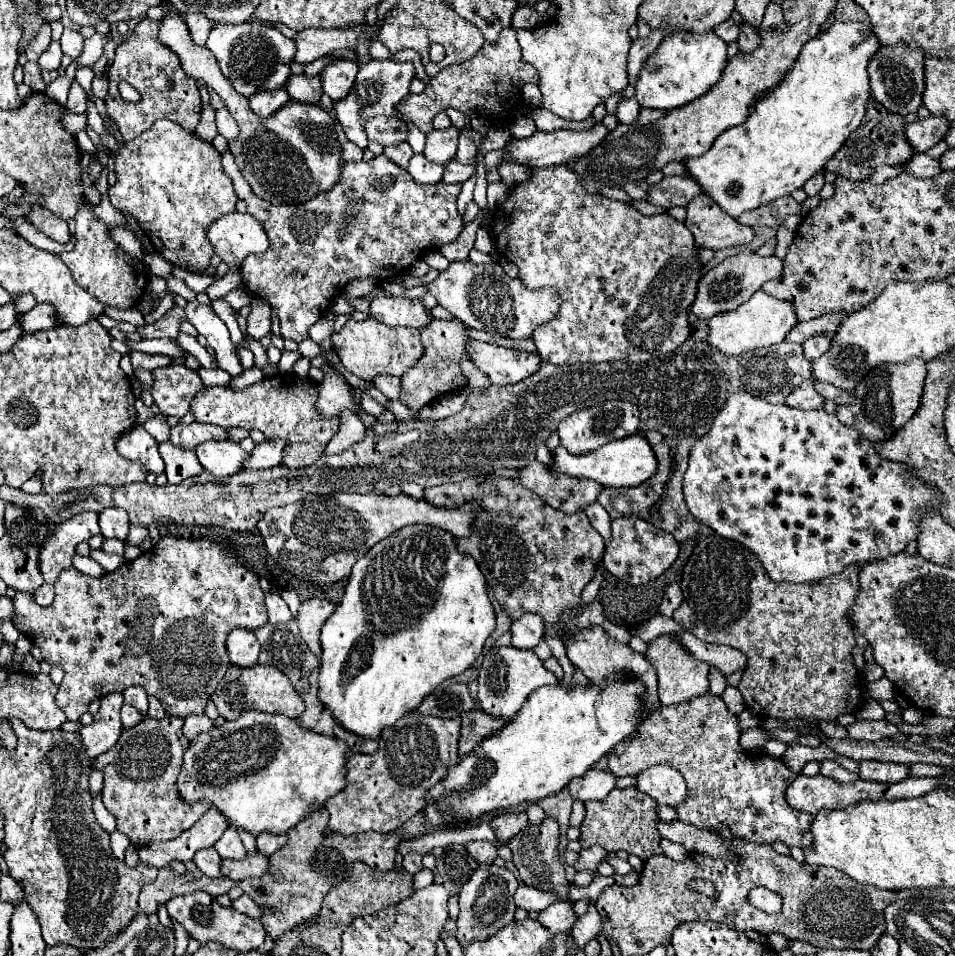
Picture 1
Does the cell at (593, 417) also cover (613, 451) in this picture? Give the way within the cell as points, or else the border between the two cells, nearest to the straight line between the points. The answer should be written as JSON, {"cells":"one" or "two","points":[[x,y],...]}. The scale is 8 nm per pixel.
{"cells":"two","points":[[583,454],[593,452],[600,448],[600,446],[608,444],[608,442],[621,440],[635,434]]}

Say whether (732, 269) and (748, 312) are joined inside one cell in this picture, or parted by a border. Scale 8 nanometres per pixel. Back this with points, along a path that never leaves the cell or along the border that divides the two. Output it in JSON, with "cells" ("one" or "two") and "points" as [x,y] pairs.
{"cells":"two","points":[[707,320],[712,319],[716,314],[735,310],[746,300],[749,300],[752,294],[762,289]]}

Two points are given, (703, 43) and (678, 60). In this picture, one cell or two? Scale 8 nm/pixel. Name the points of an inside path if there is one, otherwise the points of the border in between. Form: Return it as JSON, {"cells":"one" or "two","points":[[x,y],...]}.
{"cells":"one","points":[[700,56],[685,67]]}

